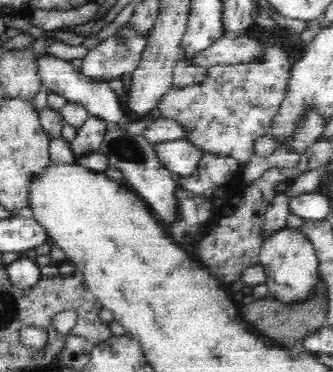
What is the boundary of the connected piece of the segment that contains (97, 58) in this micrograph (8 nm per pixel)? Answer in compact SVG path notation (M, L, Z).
M124 24L114 35L85 54L78 71L98 83L119 79L139 66L145 46L145 39Z

